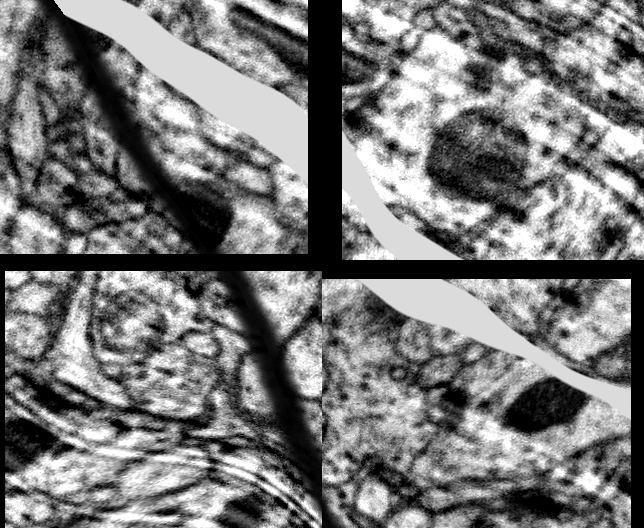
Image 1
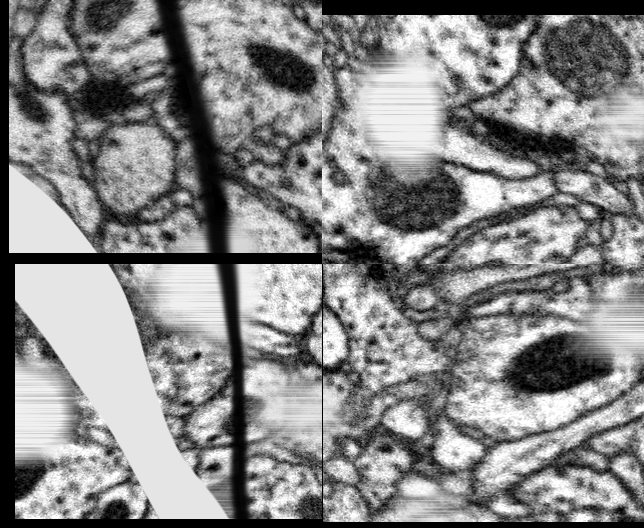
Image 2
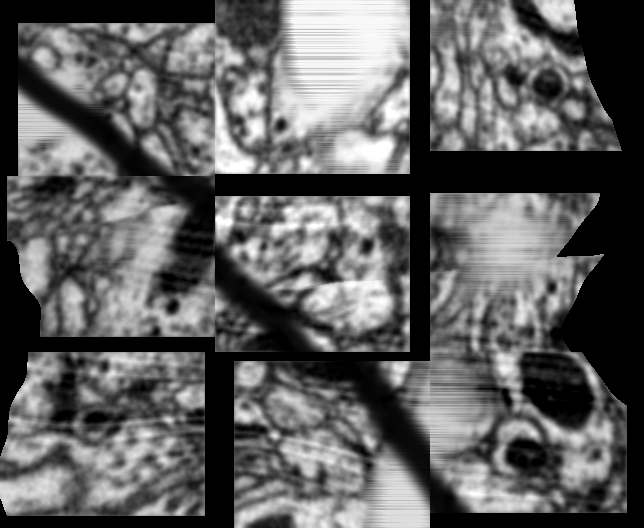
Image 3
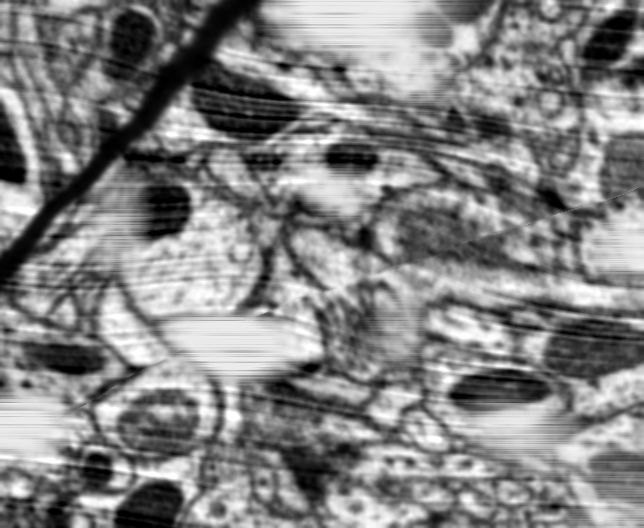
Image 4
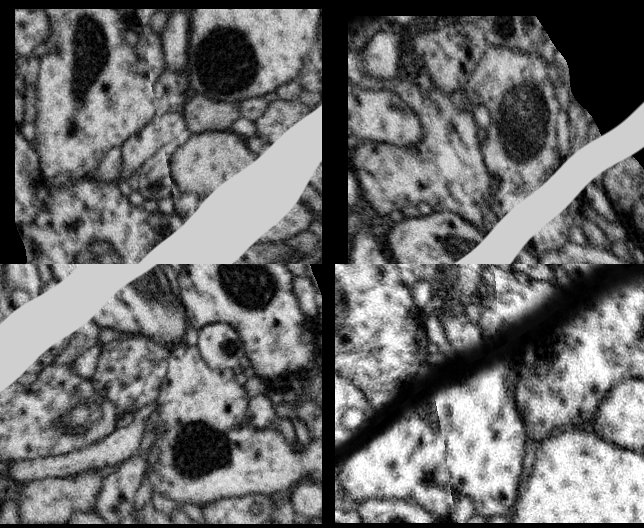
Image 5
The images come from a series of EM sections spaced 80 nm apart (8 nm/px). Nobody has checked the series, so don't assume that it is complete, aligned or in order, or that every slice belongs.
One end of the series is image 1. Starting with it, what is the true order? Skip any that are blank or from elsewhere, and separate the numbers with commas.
1, 5, 2, 3, 4

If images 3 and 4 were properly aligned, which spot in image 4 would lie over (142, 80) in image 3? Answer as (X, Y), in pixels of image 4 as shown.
(525, 192)

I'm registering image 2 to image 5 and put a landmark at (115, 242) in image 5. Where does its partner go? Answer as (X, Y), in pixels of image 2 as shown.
(132, 38)

